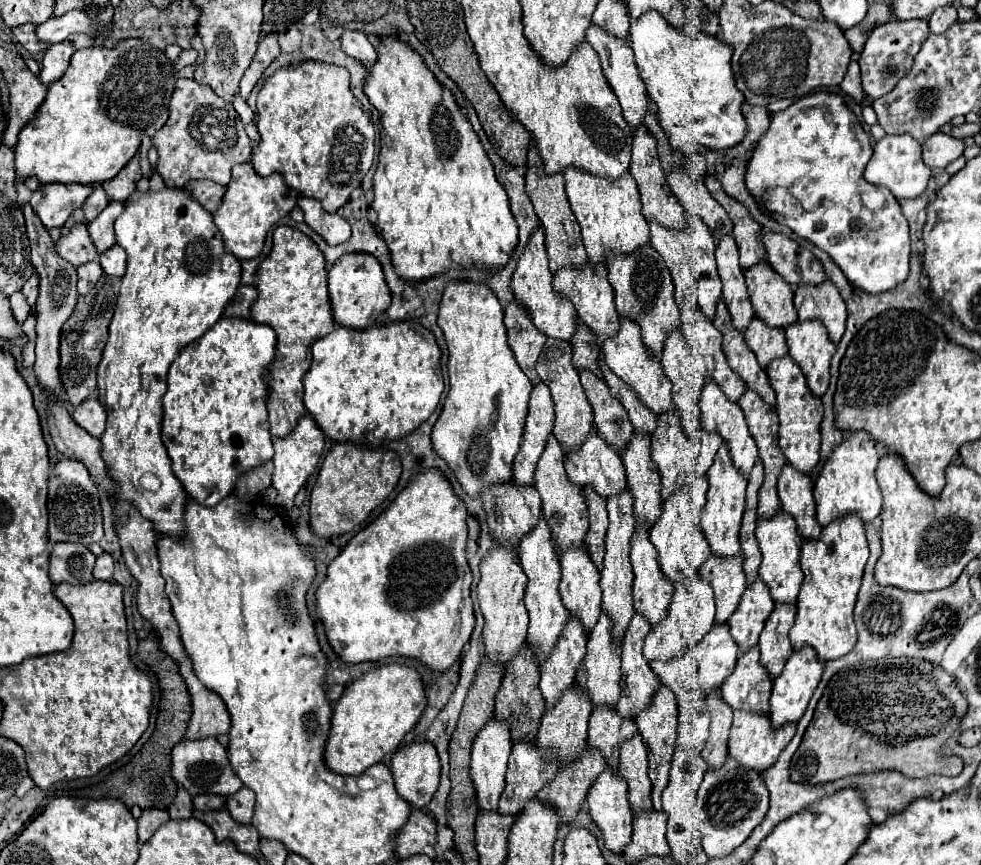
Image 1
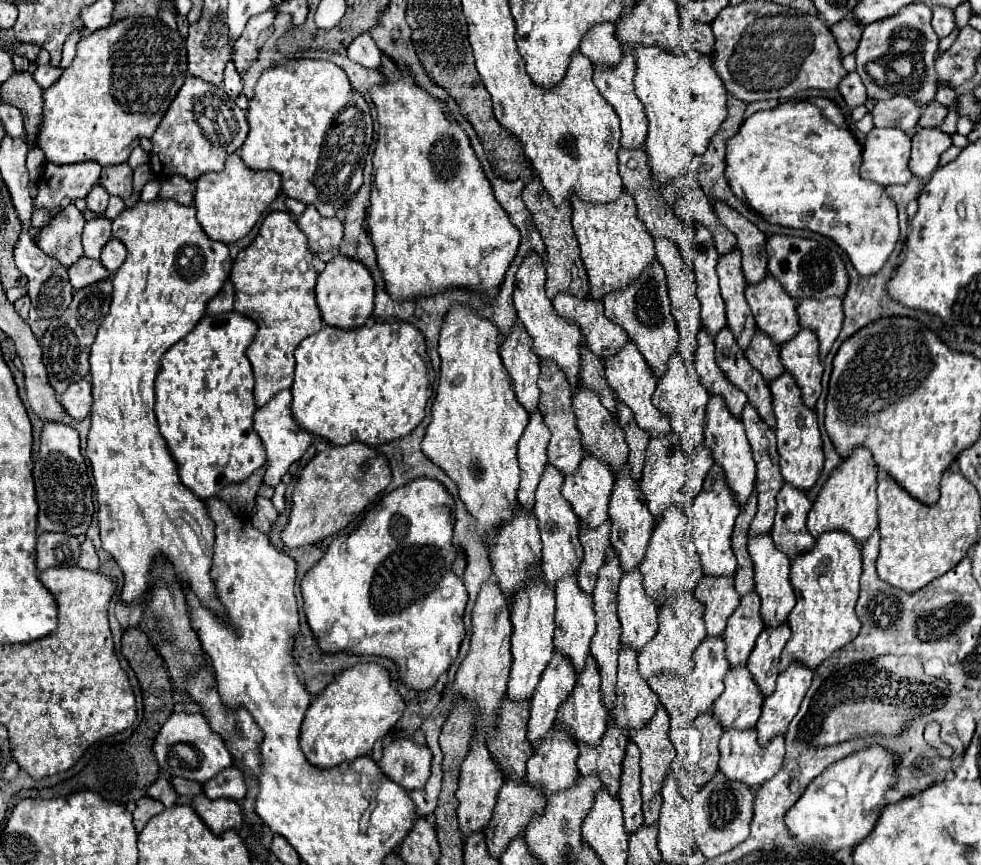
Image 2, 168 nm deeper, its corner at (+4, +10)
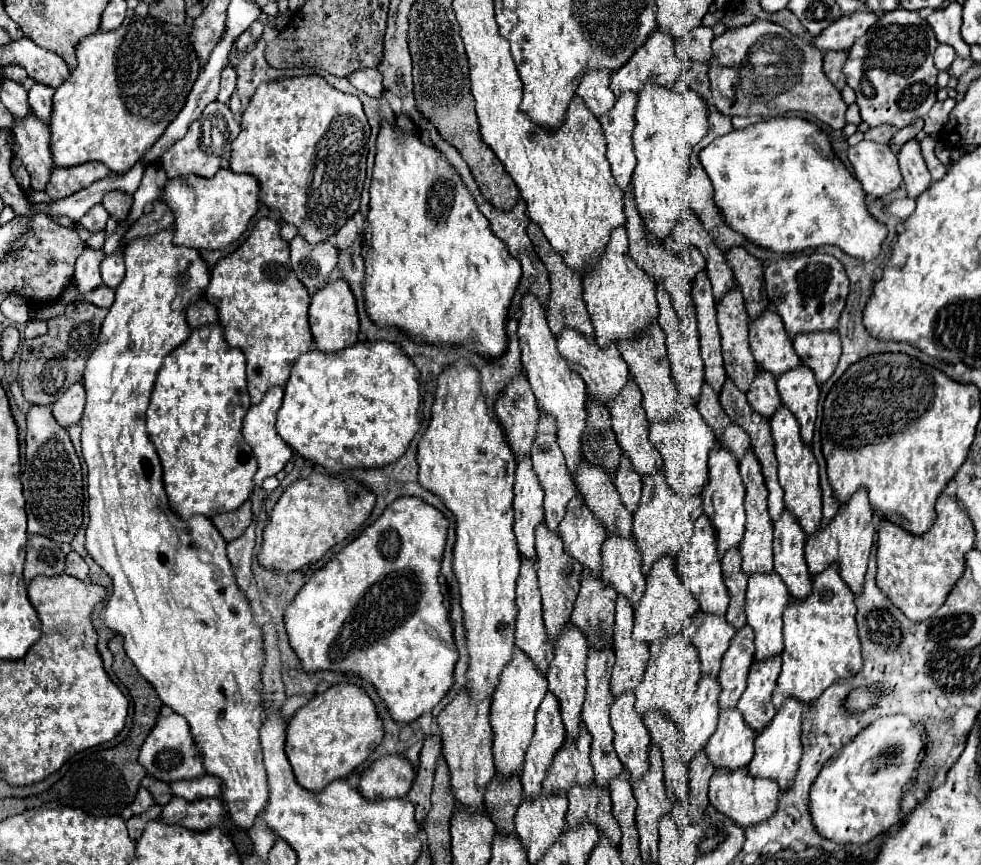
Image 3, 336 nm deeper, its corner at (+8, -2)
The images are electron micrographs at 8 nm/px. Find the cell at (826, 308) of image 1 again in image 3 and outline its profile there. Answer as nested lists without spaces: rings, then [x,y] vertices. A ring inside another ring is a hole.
[[[836,331],[802,333],[794,337],[794,349],[800,361],[814,371],[816,383],[822,385],[834,373],[840,359],[840,337]]]

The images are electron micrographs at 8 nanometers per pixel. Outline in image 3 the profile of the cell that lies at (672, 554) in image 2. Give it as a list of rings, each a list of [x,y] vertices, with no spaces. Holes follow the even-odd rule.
[[[666,555],[666,559],[658,559],[654,563],[650,575],[646,577],[646,591],[634,611],[636,619],[634,619],[632,637],[636,641],[650,645],[654,639],[662,639],[666,635],[672,635],[672,633],[680,631],[684,627],[684,623],[698,611],[698,601],[686,591],[682,579],[676,573],[678,571],[674,565],[674,557]]]

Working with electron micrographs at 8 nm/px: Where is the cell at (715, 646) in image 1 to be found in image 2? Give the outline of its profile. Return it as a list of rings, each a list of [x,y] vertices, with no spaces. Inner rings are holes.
[[[718,635],[706,637],[693,655],[694,671],[688,675],[686,694],[694,721],[700,713],[712,711],[712,703],[724,691],[724,675],[730,669],[724,651],[726,643]]]

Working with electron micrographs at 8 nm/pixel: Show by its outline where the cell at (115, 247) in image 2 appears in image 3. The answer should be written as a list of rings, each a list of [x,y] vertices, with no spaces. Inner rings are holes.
[[[116,251],[114,255],[106,257],[100,267],[102,267],[104,285],[116,289],[120,285],[120,281],[124,279],[124,257],[122,257],[122,251]]]

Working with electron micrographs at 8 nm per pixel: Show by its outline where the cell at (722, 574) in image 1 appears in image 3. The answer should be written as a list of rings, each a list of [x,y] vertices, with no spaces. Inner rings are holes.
[[[702,611],[694,613],[694,617],[690,619],[690,625],[694,627],[694,631],[686,631],[686,637],[698,649],[700,673],[716,677],[720,671],[722,655],[730,647],[730,641],[734,639],[736,629],[728,625],[724,617],[706,615]]]

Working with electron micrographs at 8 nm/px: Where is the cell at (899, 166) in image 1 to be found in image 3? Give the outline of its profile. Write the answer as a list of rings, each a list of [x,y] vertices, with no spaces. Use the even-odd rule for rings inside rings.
[[[860,141],[848,149],[848,161],[866,195],[882,197],[902,185],[898,155],[886,143]]]

